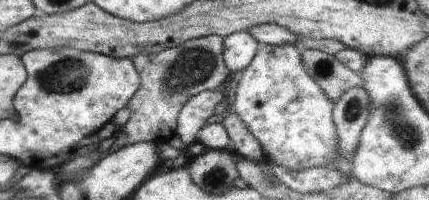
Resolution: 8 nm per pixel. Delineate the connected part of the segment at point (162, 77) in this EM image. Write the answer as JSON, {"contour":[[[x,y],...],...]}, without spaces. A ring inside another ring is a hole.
{"contour":[[[213,34],[187,40],[181,45],[169,47],[156,54],[137,54],[132,58],[140,76],[140,89],[129,101],[129,119],[115,132],[124,132],[126,145],[139,142],[161,144],[175,135],[179,129],[179,115],[194,96],[204,91],[222,90],[230,71],[223,57],[224,38]]]}

